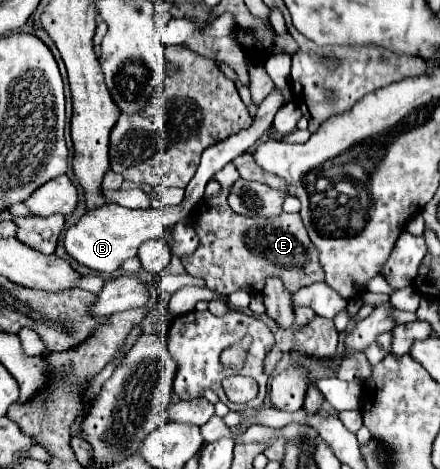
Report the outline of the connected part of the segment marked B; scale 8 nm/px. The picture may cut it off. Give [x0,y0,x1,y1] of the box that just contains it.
[64,203,186,275]

